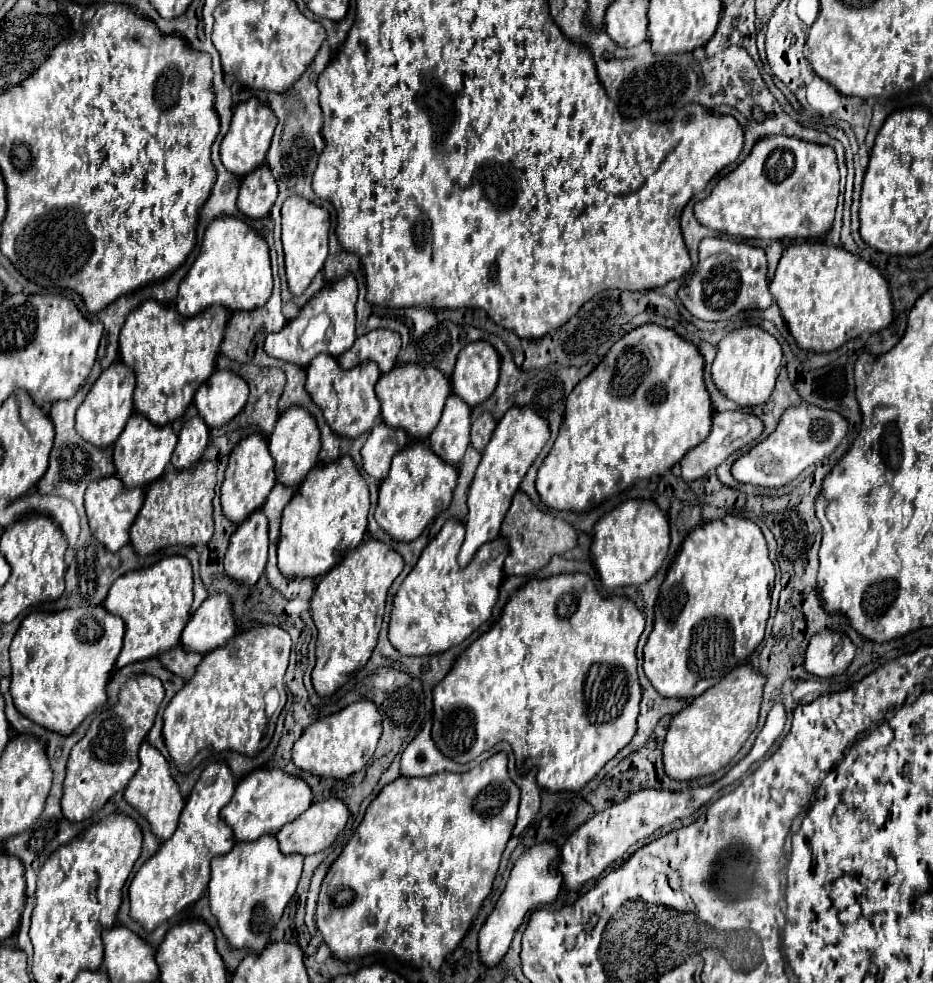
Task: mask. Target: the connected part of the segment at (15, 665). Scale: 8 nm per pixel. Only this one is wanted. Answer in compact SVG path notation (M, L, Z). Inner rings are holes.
M87 606L87 608L69 608L57 612L31 612L19 626L13 644L11 644L11 696L15 708L31 718L33 722L45 726L47 730L59 734L71 734L85 716L93 714L101 704L105 704L107 682L111 678L111 670L121 652L125 634L125 622L109 614L103 606Z

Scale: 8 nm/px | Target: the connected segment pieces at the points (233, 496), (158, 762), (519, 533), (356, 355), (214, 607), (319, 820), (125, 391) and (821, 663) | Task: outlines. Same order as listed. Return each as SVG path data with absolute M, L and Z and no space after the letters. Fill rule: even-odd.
M249 434L235 444L235 448L231 450L229 464L227 464L227 470L225 470L225 480L223 480L223 486L221 486L223 514L227 514L227 518L231 518L231 522L241 524L253 510L263 506L267 494L275 486L273 466L275 466L275 460L269 452L265 436Z
M147 740L139 748L139 770L129 780L123 796L133 808L137 808L149 820L153 834L161 842L165 842L167 838L173 836L177 822L179 822L179 814L183 810L183 796L179 792L177 782L171 776L171 770L169 770L165 756L159 750L155 750L155 746L151 746Z
M517 490L511 508L503 520L501 534L509 538L511 552L505 560L505 574L515 574L515 576L529 576L539 572L543 566L549 564L553 556L563 556L565 552L573 550L577 546L577 532L571 524L565 520L553 518L545 512L541 512L523 490Z
M371 330L355 340L355 344L339 356L339 364L347 370L363 360L373 360L379 364L381 372L389 372L395 366L401 348L401 338L395 330Z
M227 594L209 596L189 618L181 644L187 650L211 652L225 646L235 636L235 618L231 610L231 598Z
M327 798L327 800L321 800L321 802L313 802L313 806L309 810L305 810L299 818L285 824L277 832L279 848L281 848L283 854L293 854L293 852L303 854L303 856L317 854L317 852L325 850L329 844L333 844L333 840L345 828L347 818L349 818L349 810L339 798Z
M113 362L107 370L101 372L97 382L91 386L83 404L77 410L77 432L83 434L87 442L97 448L107 448L119 438L123 426L133 412L133 390L135 390L135 372L123 362Z
M823 630L811 636L811 644L805 650L805 670L821 678L835 676L851 664L853 654L855 646L847 634Z

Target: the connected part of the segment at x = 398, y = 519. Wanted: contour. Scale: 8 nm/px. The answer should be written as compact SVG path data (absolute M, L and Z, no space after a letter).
M411 442L391 462L387 478L379 486L379 504L375 510L377 524L397 542L415 540L423 528L433 522L451 502L457 486L457 468L443 462L427 442Z

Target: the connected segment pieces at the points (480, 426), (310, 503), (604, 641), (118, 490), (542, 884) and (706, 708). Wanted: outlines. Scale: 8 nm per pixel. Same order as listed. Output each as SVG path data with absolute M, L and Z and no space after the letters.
M483 412L477 420L473 420L473 424L471 424L471 446L477 452L485 450L495 426L497 426L495 418L491 414L487 414L487 412Z
M341 456L325 466L315 466L283 510L281 538L277 548L279 570L289 578L317 578L327 574L327 570L341 562L343 554L355 550L365 538L367 512L369 488L351 456Z
M583 572L577 574L559 574L545 580L531 580L523 588L519 588L507 606L503 608L501 618L497 624L483 636L479 636L453 664L451 672L433 688L433 742L437 748L449 756L455 762L471 762L485 750L491 750L497 742L509 742L517 760L517 766L521 772L529 772L531 768L537 768L537 782L541 788L549 792L561 792L561 790L581 790L621 748L625 748L637 730L637 716L639 716L639 700L641 700L641 686L637 680L637 658L635 648L639 642L639 636L645 628L645 618L639 612L639 608L623 596L613 598L601 598L595 590L595 584L591 578Z
M107 476L91 482L91 486L87 486L87 492L85 492L85 510L87 510L91 534L101 544L105 544L105 548L111 552L125 546L129 542L129 528L143 506L143 498L145 498L143 488L123 490L123 482L119 482L119 478L115 476Z
M541 842L525 850L519 860L513 864L509 880L505 884L503 894L499 896L495 910L487 916L481 932L479 932L479 956L481 962L487 966L499 964L499 960L505 956L505 952L511 946L511 940L521 926L525 914L529 910L535 910L537 906L551 904L559 890L563 886L563 874L559 870L559 848L553 842Z
M741 662L727 678L695 698L683 712L675 714L663 744L667 776L673 780L691 780L725 768L757 726L765 682L767 678L761 670L749 662Z

